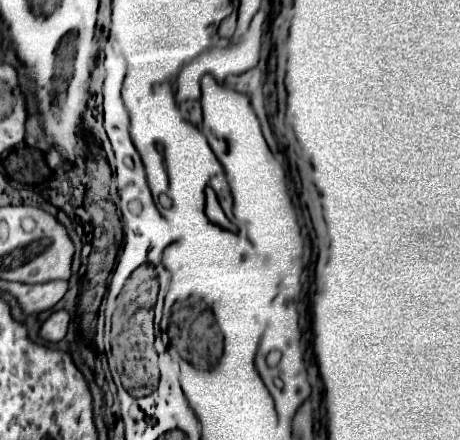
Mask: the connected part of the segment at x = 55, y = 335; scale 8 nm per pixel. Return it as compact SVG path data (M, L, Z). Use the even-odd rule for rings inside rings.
M66 310L54 312L54 314L40 326L40 338L46 340L46 342L60 342L60 340L66 336L68 320L70 320L70 316L68 316Z

